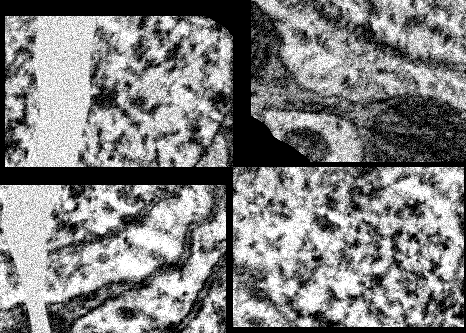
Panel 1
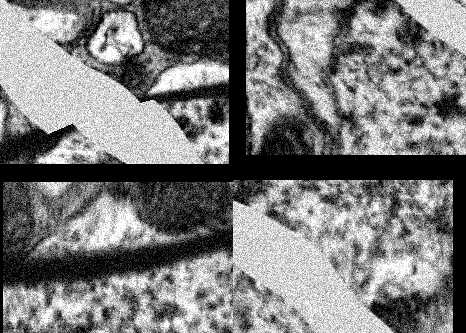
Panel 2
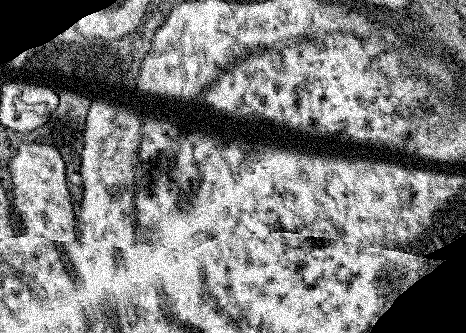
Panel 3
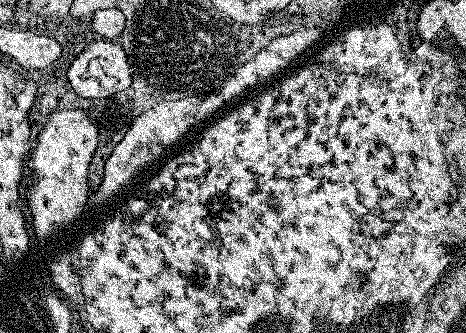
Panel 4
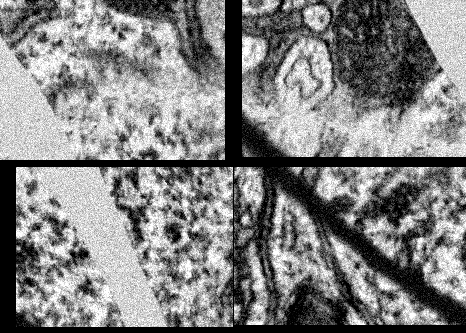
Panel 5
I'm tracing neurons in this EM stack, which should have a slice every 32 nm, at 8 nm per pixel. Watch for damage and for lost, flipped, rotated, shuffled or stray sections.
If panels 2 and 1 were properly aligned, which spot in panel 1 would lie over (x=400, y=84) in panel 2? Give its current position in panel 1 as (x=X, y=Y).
(x=128, y=142)

